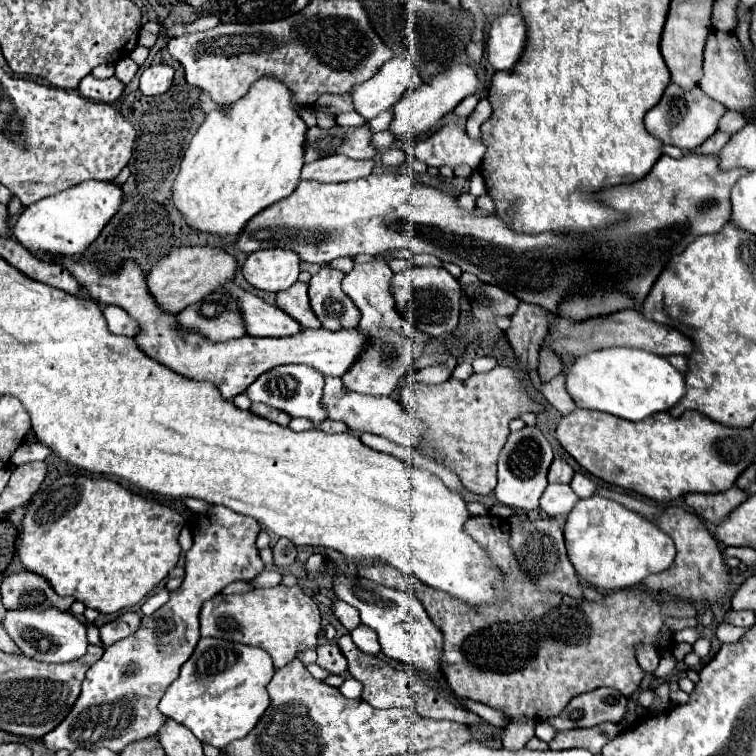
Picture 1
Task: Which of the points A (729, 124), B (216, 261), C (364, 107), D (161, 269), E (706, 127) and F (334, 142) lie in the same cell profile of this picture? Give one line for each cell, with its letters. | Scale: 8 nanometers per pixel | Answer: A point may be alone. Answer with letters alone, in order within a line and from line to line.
A
B D
C
E
F

